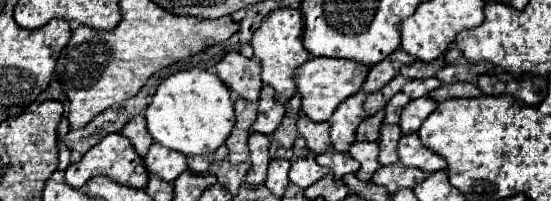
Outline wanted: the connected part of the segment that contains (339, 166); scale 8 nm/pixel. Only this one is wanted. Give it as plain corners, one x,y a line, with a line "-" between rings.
325,152
317,156
317,162
327,166
335,176
333,178
343,178
347,172
357,172
359,162
353,160
349,154
339,154
339,152

